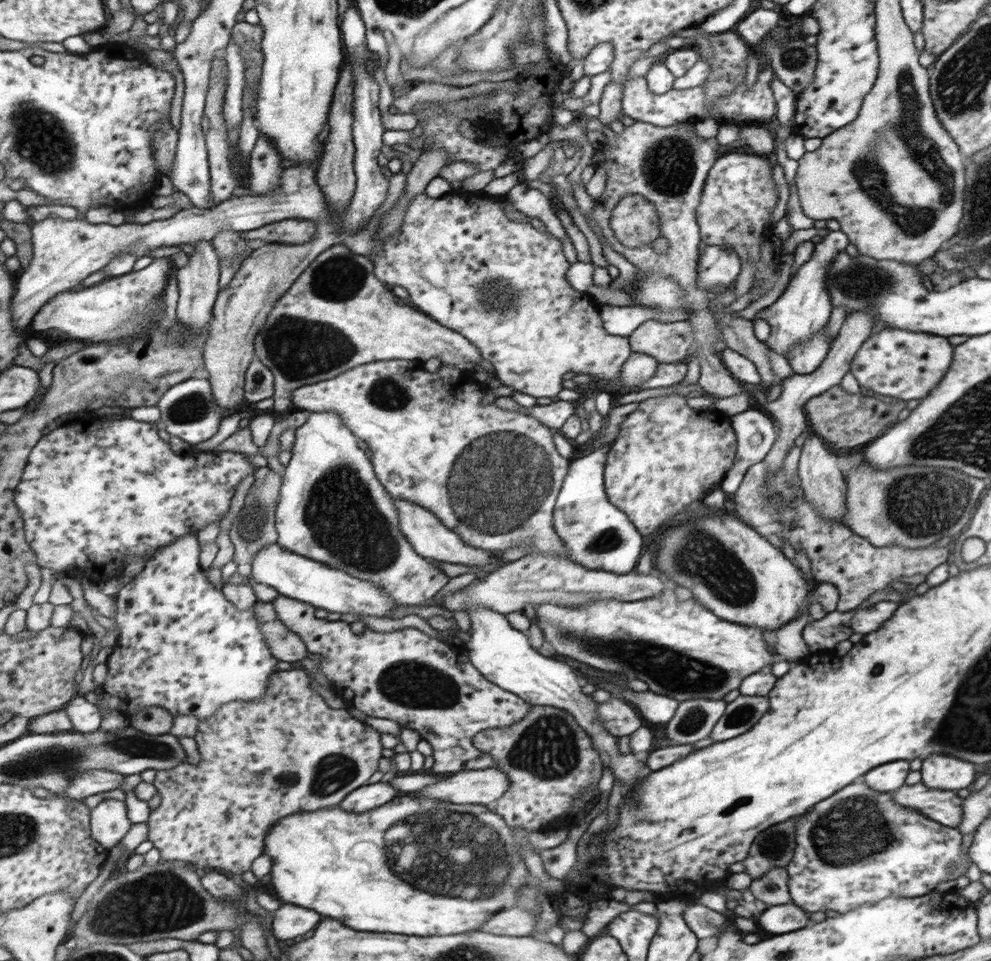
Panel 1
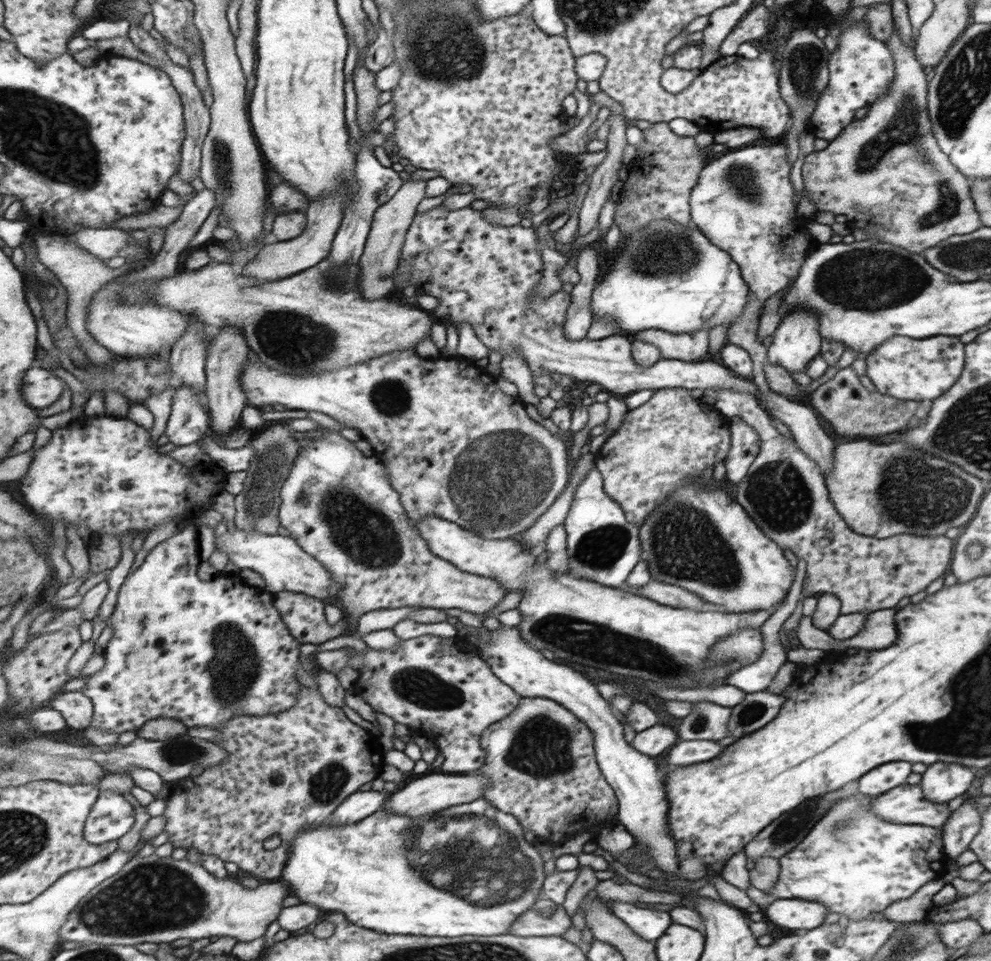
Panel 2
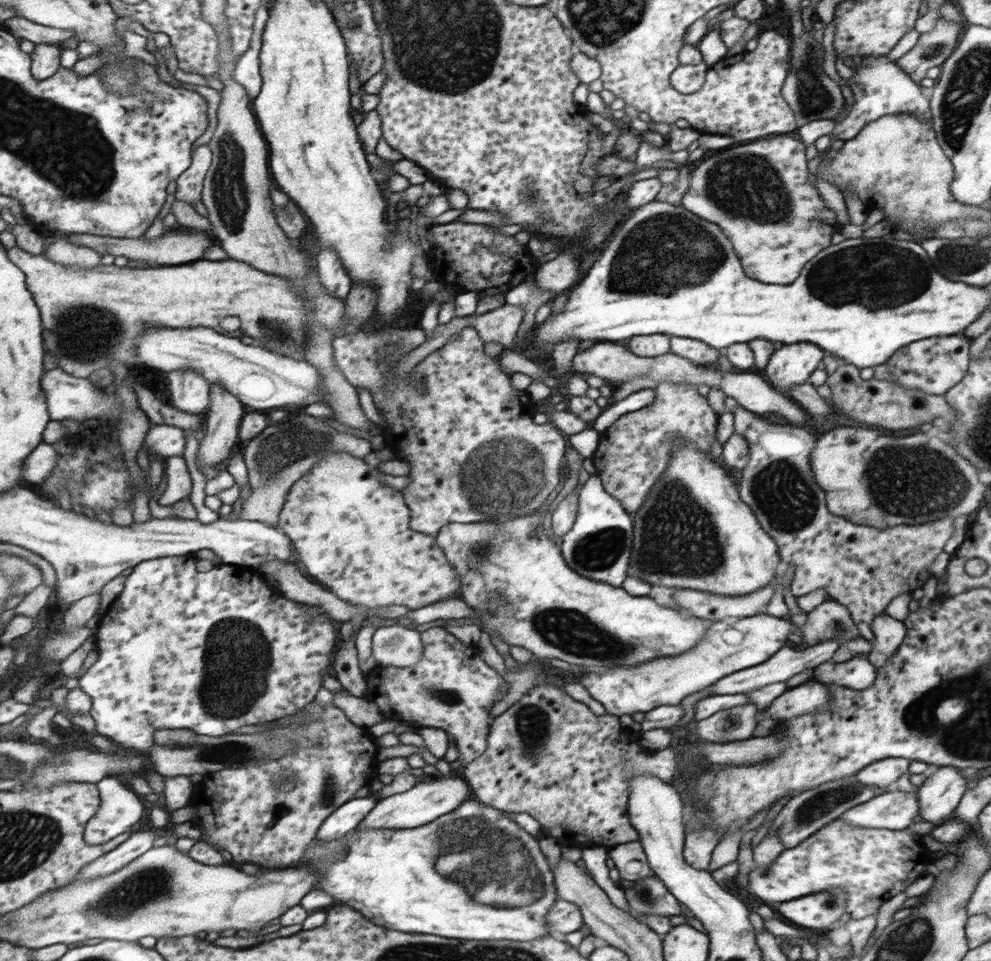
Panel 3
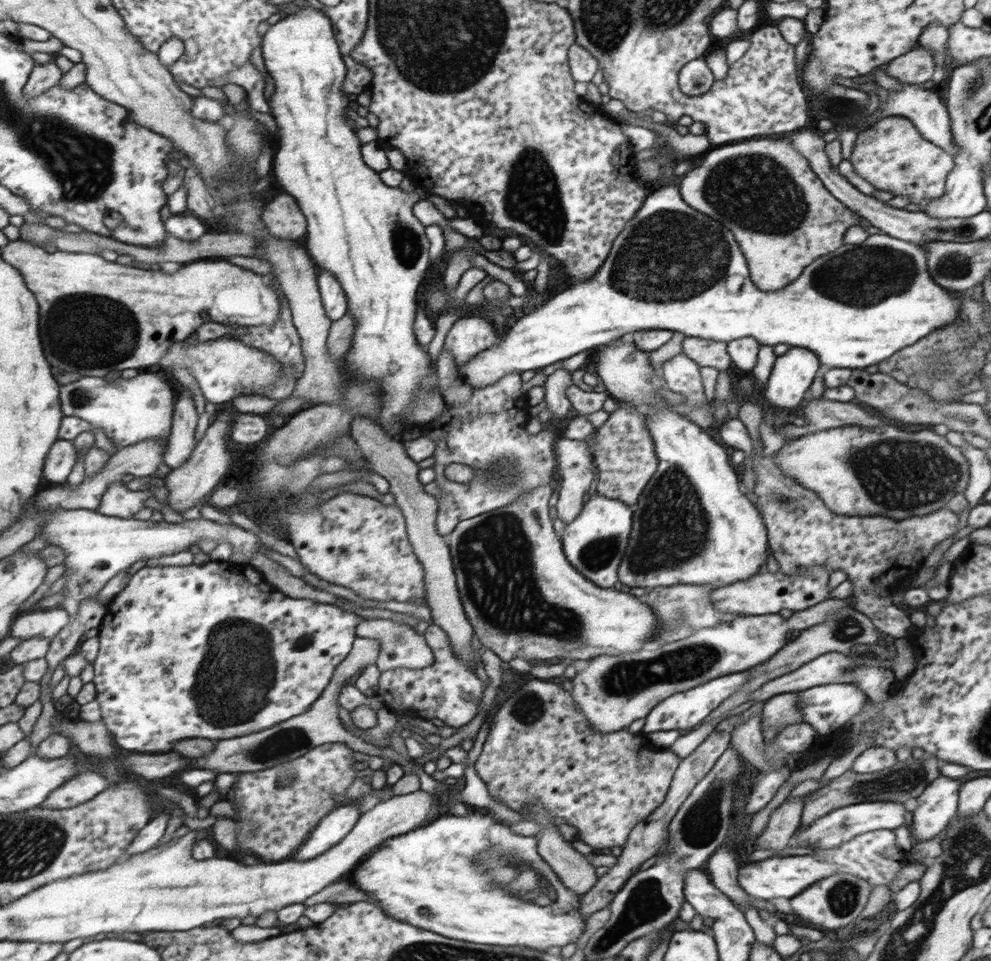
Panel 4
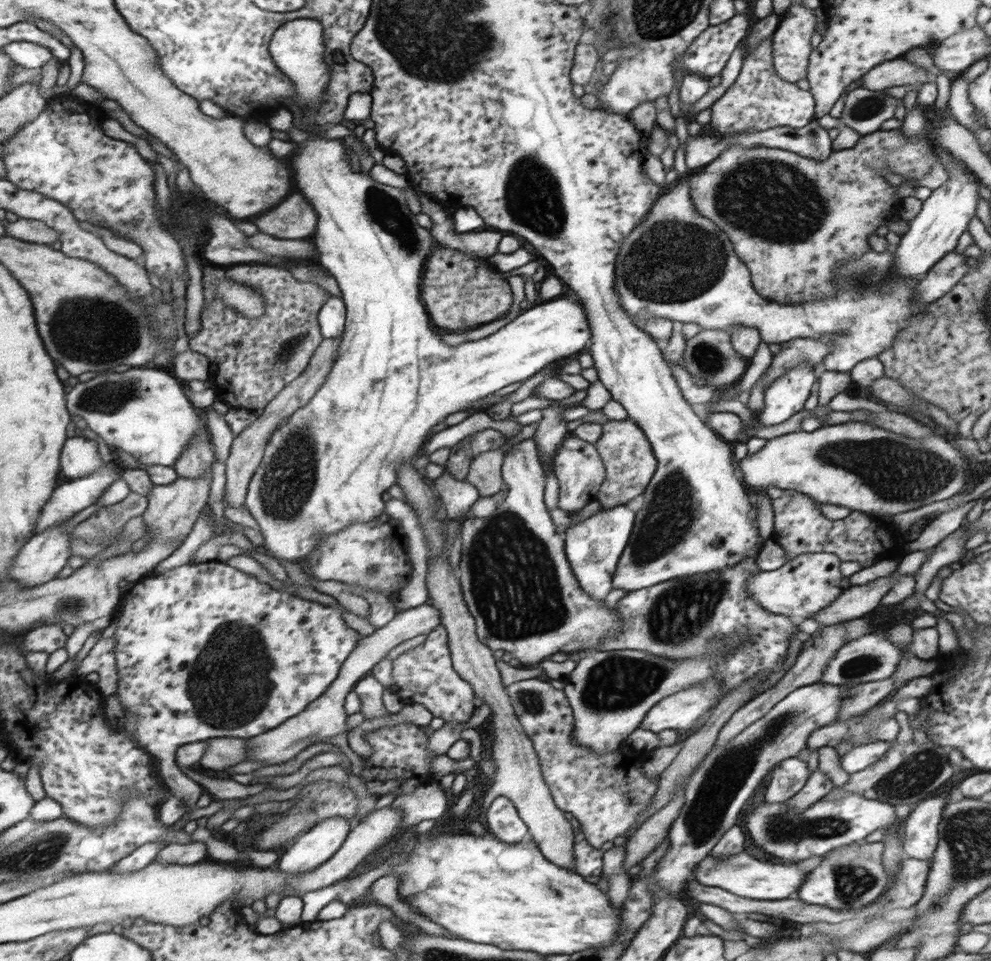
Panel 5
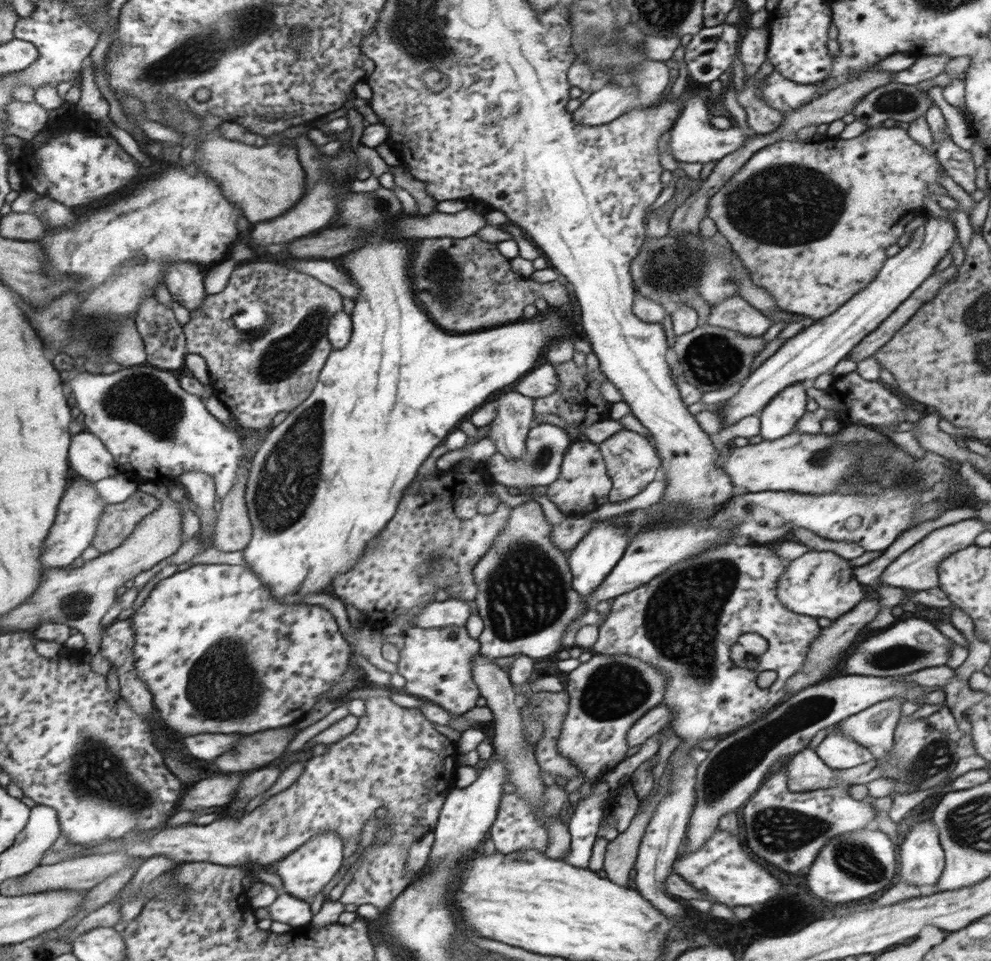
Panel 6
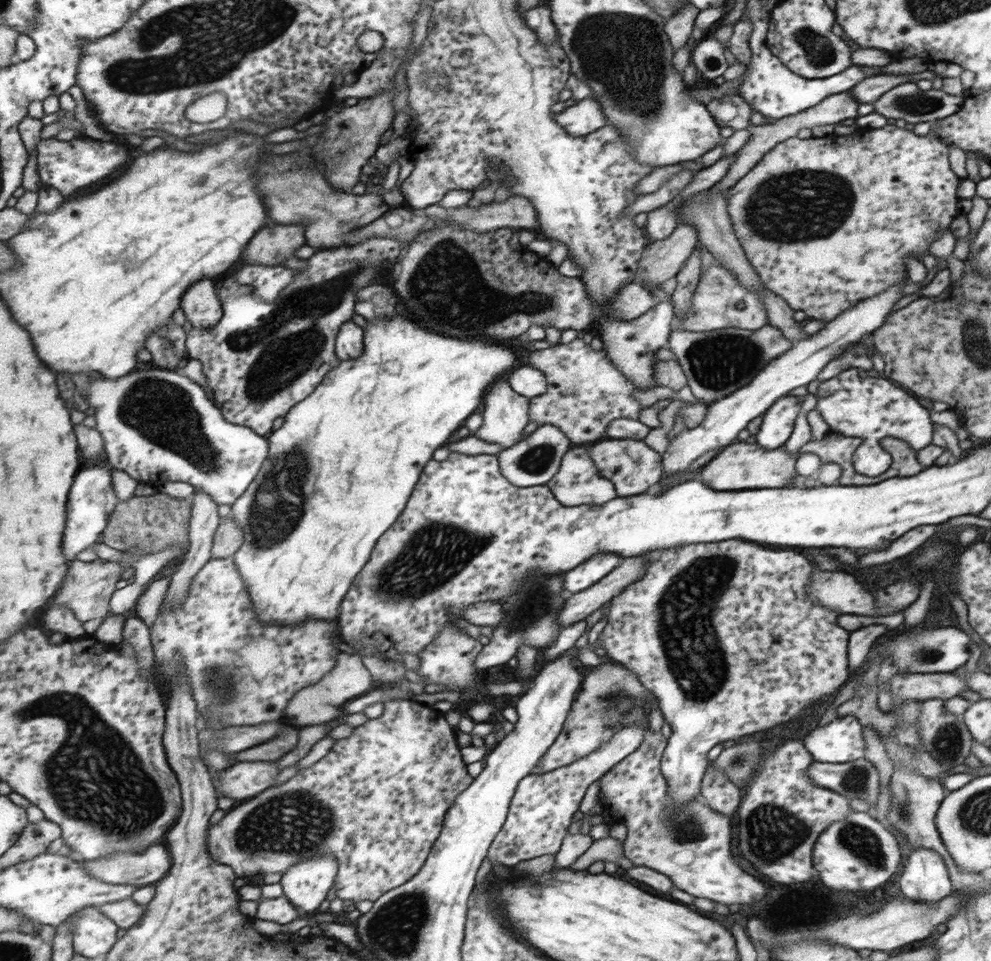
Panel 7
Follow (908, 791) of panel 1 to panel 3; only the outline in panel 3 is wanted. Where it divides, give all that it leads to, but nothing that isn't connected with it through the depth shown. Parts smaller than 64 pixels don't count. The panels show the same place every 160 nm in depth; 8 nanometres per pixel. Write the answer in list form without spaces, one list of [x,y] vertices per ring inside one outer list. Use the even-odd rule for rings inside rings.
[[[889,789],[841,813],[839,820],[857,828],[901,830],[917,816],[916,793]]]

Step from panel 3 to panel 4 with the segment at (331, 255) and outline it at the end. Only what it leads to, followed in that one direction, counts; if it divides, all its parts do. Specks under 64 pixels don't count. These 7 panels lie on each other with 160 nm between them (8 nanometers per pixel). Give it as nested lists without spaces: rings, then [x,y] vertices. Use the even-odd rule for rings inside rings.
[[[319,269],[318,283],[329,318],[333,321],[342,319],[349,311],[348,296],[343,285],[325,269]]]

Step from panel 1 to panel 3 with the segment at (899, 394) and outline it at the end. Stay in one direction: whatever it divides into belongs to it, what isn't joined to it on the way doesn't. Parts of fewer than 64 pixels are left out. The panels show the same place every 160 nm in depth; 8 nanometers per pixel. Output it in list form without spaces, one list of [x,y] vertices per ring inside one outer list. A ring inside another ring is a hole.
[[[963,334],[930,337],[913,342],[892,354],[886,361],[890,379],[903,388],[913,388],[925,394],[941,395],[957,384],[968,370],[970,340]]]

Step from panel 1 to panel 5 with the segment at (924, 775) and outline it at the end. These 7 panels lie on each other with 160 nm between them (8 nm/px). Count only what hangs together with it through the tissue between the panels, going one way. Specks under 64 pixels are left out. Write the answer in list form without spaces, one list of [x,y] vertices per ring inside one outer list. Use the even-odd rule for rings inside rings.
[[[937,794],[913,804],[903,826],[900,844],[905,858],[931,862],[939,842],[939,825],[943,820],[946,796]]]

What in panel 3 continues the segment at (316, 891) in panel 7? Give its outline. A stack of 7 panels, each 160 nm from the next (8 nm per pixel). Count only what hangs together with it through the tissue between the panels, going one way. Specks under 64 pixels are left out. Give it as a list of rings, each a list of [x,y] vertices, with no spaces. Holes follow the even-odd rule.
[[[370,793],[353,798],[325,820],[317,839],[320,843],[329,842],[355,831],[369,817],[378,801]]]

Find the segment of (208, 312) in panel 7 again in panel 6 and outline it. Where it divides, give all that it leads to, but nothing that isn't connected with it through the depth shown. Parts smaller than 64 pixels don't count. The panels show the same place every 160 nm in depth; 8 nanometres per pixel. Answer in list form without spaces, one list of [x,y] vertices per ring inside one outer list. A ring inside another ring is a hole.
[[[191,262],[169,264],[165,270],[164,282],[174,296],[174,300],[190,312],[198,309],[209,296],[205,286],[205,272]]]

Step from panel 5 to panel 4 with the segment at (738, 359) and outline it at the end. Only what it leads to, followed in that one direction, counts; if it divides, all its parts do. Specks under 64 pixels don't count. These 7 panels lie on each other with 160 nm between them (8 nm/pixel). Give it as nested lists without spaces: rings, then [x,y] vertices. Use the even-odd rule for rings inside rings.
[[[685,337],[681,342],[681,352],[692,359],[697,366],[711,366],[721,372],[727,372],[727,369],[731,368],[725,342]]]

